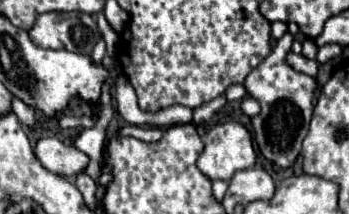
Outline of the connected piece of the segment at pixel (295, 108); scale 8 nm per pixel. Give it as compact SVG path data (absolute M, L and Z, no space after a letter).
M287 32L281 40L275 42L271 54L255 70L251 70L251 74L243 82L247 94L261 106L261 112L251 118L259 152L279 168L291 168L301 154L301 142L307 136L307 126L313 114L313 94L317 88L315 78L297 72L287 64L291 42L293 36Z

